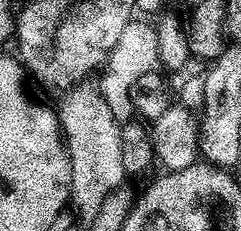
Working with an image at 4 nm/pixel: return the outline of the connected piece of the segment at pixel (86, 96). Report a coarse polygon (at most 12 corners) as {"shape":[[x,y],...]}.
{"shape":[[99,84],[63,90],[57,116],[71,204],[125,184],[121,122]]}

